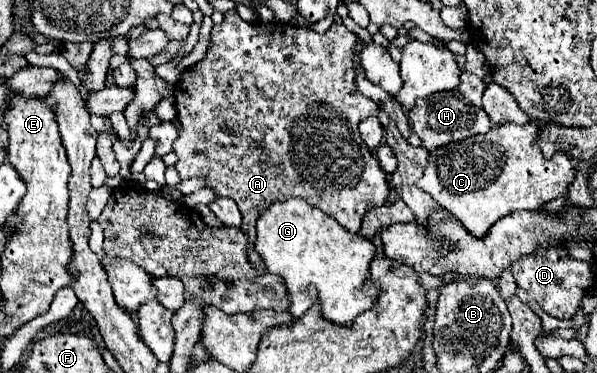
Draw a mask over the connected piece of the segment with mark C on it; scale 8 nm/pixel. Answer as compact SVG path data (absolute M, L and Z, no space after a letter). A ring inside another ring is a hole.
M535 122L521 126L503 124L487 134L431 150L427 168L417 180L417 186L429 192L471 236L483 238L489 228L507 214L539 210L553 198L567 198L567 186L575 178L571 156L555 154L551 160L545 160L535 146L537 134L539 126Z

